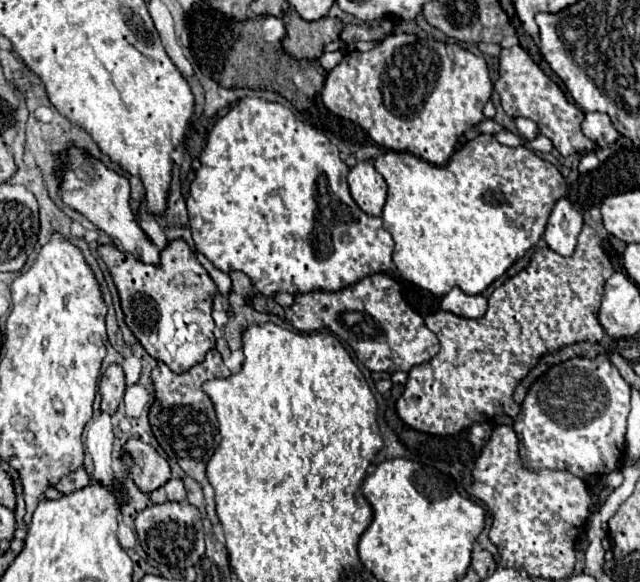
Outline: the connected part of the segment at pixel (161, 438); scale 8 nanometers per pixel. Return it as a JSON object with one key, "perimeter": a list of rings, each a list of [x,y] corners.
{"perimeter":[[[209,350],[201,364],[195,364],[193,368],[189,368],[183,374],[171,372],[163,362],[159,362],[159,366],[151,372],[151,380],[155,386],[155,402],[149,410],[149,422],[151,422],[153,434],[155,434],[157,442],[161,444],[161,448],[165,450],[165,454],[169,458],[173,458],[187,476],[191,476],[193,480],[197,480],[203,486],[205,500],[207,500],[207,516],[213,526],[219,524],[219,520],[215,514],[213,488],[207,480],[205,468],[207,468],[207,462],[211,460],[215,448],[219,446],[221,436],[219,436],[219,422],[217,422],[217,416],[213,410],[213,404],[211,404],[209,396],[201,390],[201,386],[207,380],[225,378],[229,374],[231,372],[223,364],[223,358],[217,350]]]}

